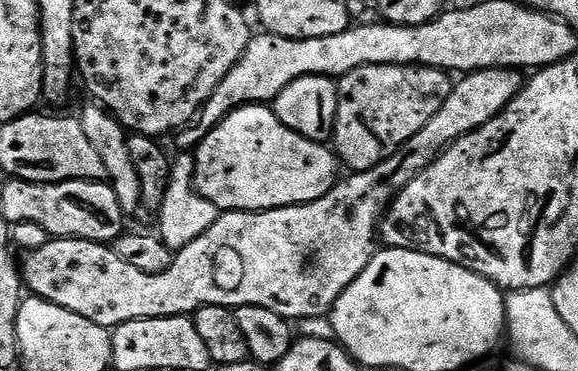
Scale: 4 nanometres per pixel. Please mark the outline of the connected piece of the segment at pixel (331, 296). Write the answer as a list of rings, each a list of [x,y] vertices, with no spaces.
[[[478,69],[475,73],[465,74],[461,78],[462,81],[451,88],[448,99],[444,99],[444,107],[440,107],[440,111],[436,111],[436,115],[432,115],[432,119],[428,119],[428,123],[424,123],[424,127],[420,127],[420,131],[416,131],[416,135],[412,135],[412,139],[408,139],[408,143],[404,143],[398,150],[386,157],[376,167],[372,167],[363,173],[351,172],[350,178],[339,180],[328,191],[328,195],[324,195],[320,199],[316,199],[307,205],[289,205],[283,209],[264,209],[260,213],[239,213],[237,211],[226,211],[218,216],[216,223],[212,223],[212,227],[208,227],[208,231],[204,231],[204,235],[200,235],[200,239],[192,239],[192,243],[188,243],[188,247],[177,250],[174,255],[174,262],[168,267],[168,271],[163,273],[145,273],[144,271],[136,271],[136,267],[132,267],[132,263],[128,263],[124,259],[120,259],[120,255],[116,255],[116,251],[109,244],[101,241],[85,241],[84,239],[76,239],[75,237],[60,237],[50,239],[46,245],[40,246],[38,249],[31,249],[25,254],[23,261],[20,261],[20,276],[24,282],[25,288],[29,290],[33,296],[42,297],[48,303],[56,304],[57,307],[66,308],[68,311],[75,312],[76,315],[82,315],[86,319],[90,319],[92,323],[99,324],[100,327],[108,330],[115,330],[118,326],[128,323],[129,321],[143,321],[149,317],[185,317],[194,314],[201,305],[219,305],[225,309],[239,309],[245,305],[252,307],[268,307],[268,311],[276,311],[276,315],[285,317],[287,321],[296,323],[300,319],[308,319],[309,317],[326,317],[333,310],[334,305],[340,299],[340,295],[344,290],[358,278],[364,271],[364,267],[368,267],[368,263],[374,257],[376,246],[380,241],[380,226],[386,216],[386,210],[390,208],[390,204],[394,201],[394,196],[402,190],[405,185],[413,179],[420,171],[424,171],[430,164],[434,162],[434,158],[446,148],[459,141],[464,135],[468,135],[472,131],[476,131],[484,123],[488,123],[496,115],[500,115],[508,107],[508,103],[512,103],[514,96],[519,93],[524,84],[524,77],[519,70],[516,69]]]

